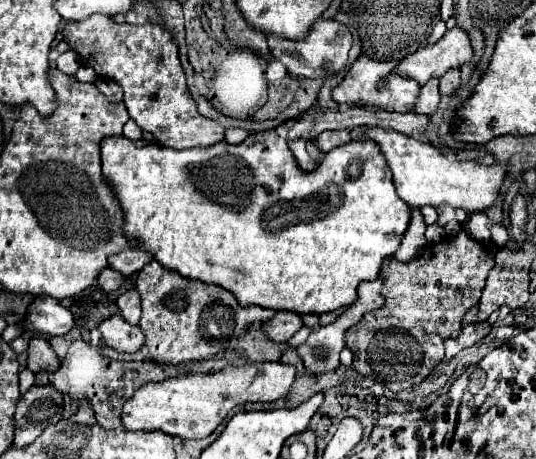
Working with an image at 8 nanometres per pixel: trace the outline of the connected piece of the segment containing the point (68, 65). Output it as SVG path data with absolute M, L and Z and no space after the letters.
M67 50L65 54L61 54L57 58L57 68L61 72L65 72L65 74L71 74L73 76L79 66L81 66L81 62L79 62L79 54L75 50Z

